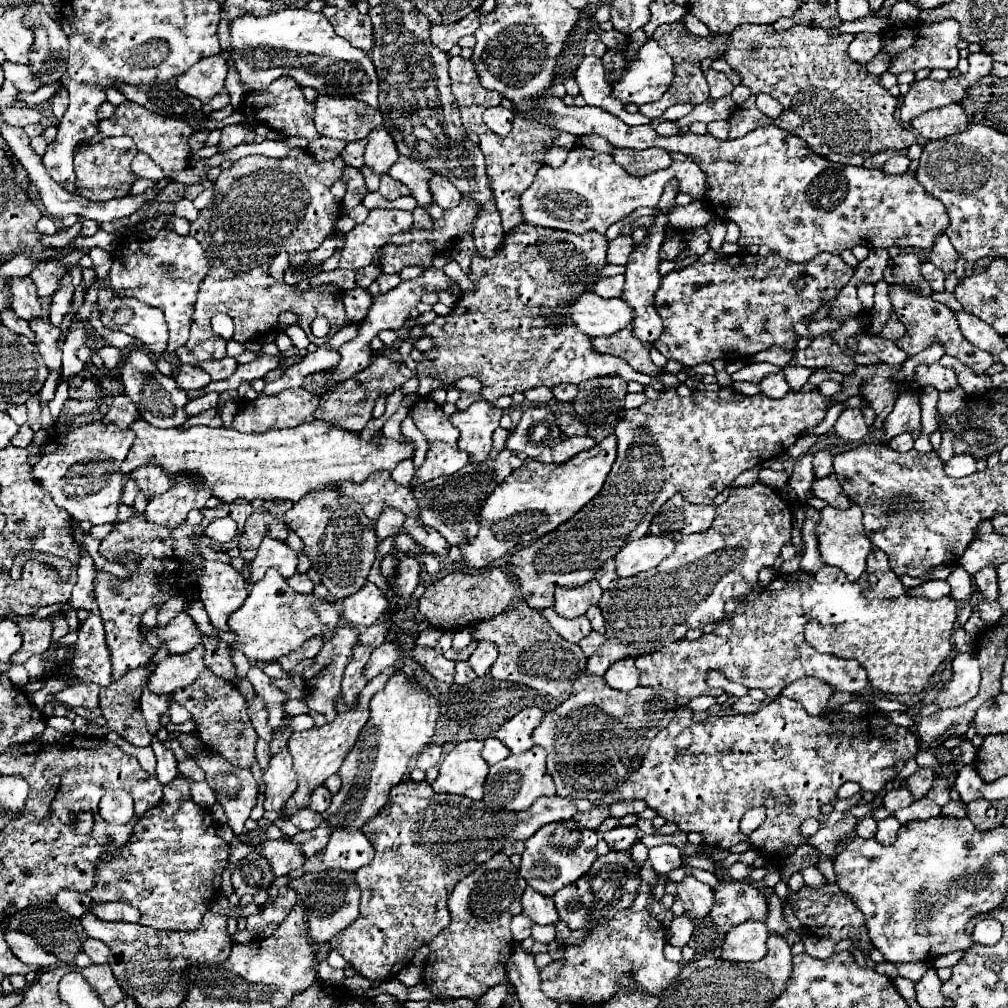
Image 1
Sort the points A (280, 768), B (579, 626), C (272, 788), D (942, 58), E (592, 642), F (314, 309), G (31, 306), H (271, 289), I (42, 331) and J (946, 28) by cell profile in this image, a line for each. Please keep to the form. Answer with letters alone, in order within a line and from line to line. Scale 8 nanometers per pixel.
A C
B
D J
E
F H
G
I

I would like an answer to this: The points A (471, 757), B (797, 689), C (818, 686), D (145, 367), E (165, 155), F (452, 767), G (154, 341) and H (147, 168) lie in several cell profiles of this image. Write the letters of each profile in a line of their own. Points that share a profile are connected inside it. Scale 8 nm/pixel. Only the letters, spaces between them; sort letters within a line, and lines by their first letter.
A F
B C
D
E
G
H

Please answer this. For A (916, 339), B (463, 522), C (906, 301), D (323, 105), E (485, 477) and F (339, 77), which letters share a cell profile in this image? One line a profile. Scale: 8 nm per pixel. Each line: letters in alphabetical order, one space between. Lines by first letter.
A C
B E
D
F

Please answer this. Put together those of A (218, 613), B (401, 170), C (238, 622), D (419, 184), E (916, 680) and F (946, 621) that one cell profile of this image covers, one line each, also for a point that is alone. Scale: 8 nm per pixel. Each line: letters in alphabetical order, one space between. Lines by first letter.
A
B D
C
E F

